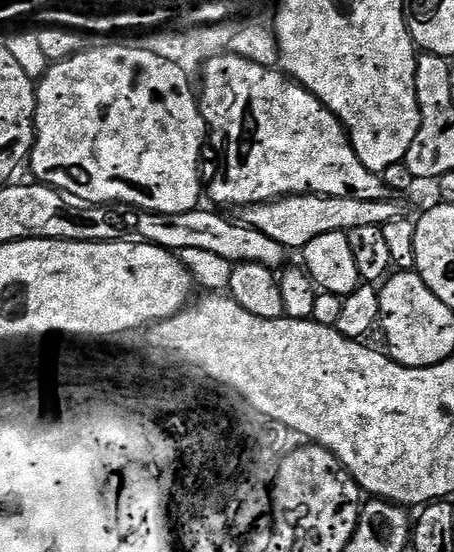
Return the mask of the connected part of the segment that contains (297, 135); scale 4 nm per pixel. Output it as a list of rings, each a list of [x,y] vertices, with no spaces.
[[[220,54],[212,57],[203,65],[201,77],[203,76],[203,92],[198,93],[199,109],[203,115],[203,121],[207,124],[209,133],[209,144],[219,151],[219,156],[223,159],[223,173],[216,178],[211,184],[212,205],[223,206],[219,204],[264,204],[270,200],[278,200],[281,196],[300,196],[306,192],[315,192],[318,196],[332,196],[333,198],[357,198],[358,200],[386,200],[389,196],[389,189],[386,182],[383,181],[382,175],[378,172],[370,172],[357,158],[357,154],[351,145],[351,139],[347,137],[347,130],[342,122],[315,97],[310,90],[298,84],[290,76],[275,68],[266,68],[257,65],[256,62],[247,61],[243,57],[232,54]]]

